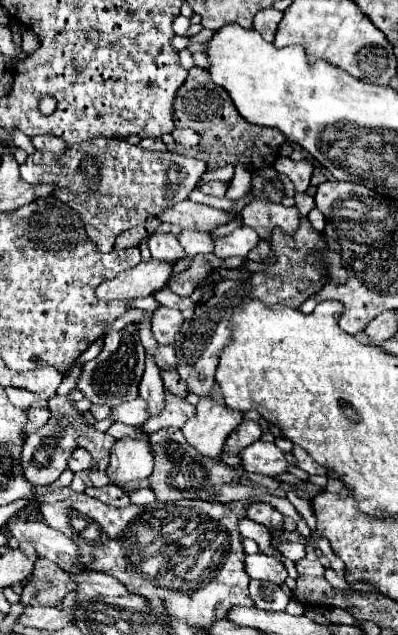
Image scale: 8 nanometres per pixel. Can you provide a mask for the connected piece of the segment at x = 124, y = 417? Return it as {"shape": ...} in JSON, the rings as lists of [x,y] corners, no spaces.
{"shape":[[[135,398],[131,402],[125,402],[117,408],[113,408],[111,420],[123,422],[123,424],[129,424],[129,426],[143,426],[149,420],[149,410],[147,410],[145,400]]]}

